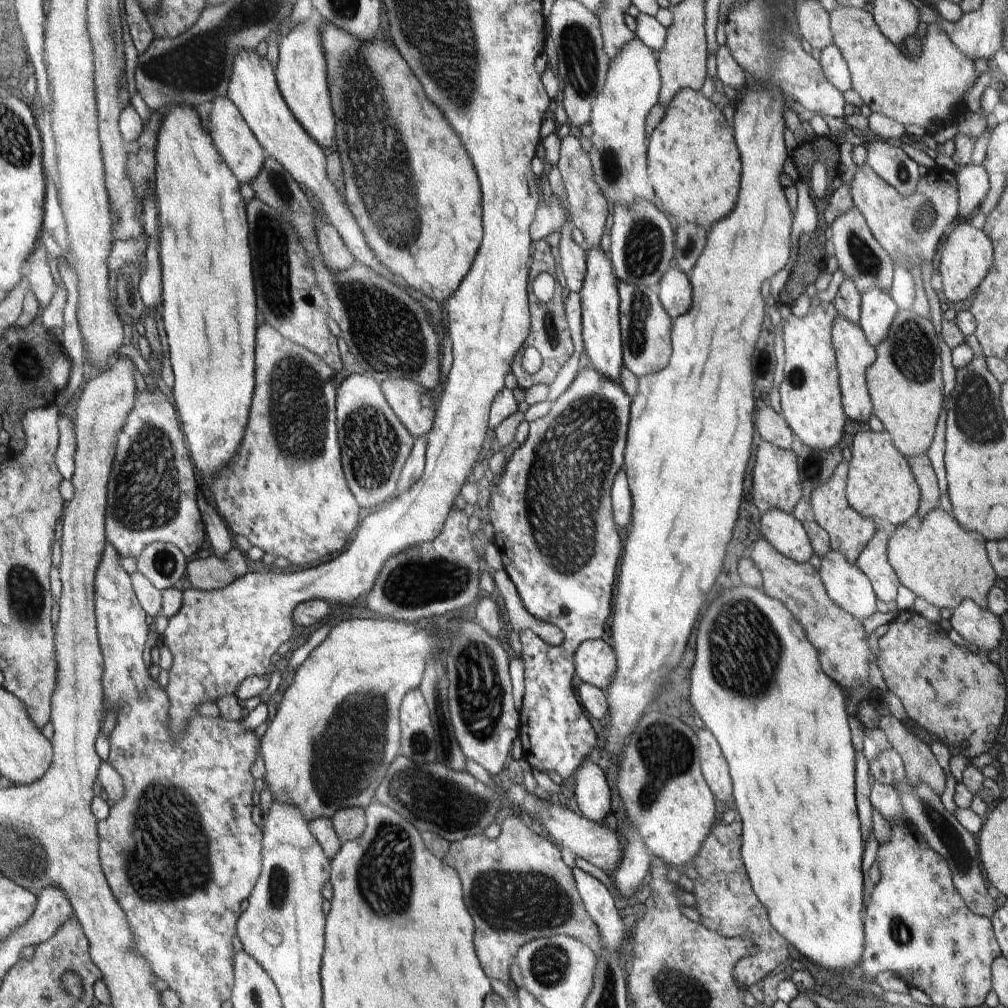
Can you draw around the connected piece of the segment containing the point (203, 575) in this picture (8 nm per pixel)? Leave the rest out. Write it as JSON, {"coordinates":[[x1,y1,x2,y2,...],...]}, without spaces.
{"coordinates":[[231,548,225,560,217,556,209,556,207,560,191,558,191,562,187,564,185,578,191,582,195,590,213,592,213,590,221,590,229,586,239,576,245,576,247,574,245,564,247,564,247,556]]}

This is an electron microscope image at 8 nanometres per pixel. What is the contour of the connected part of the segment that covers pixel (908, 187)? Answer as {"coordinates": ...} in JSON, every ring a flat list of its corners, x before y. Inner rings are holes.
{"coordinates":[[871,140,867,148,867,160,873,168,873,172,887,182,891,188,895,188,903,198,911,196,917,188,919,174,917,174,917,164,903,154,901,148,891,146,883,140]]}

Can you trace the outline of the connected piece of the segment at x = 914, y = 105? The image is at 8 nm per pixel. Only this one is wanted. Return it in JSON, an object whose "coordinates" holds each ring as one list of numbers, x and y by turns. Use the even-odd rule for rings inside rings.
{"coordinates":[[837,6,835,10,827,12,827,16,833,46,839,48,851,74,851,90,859,94,863,106,867,106,873,114,889,116,903,126,941,126,943,120,951,114,953,106,963,102,961,94,977,80,973,60,963,56,949,42,937,22,921,30,921,54,909,56,905,50,891,44,879,32,871,14,861,8]]}

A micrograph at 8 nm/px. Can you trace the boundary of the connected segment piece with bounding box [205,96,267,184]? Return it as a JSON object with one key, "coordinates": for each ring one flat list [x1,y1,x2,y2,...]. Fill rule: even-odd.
{"coordinates":[[219,96,219,98,213,98,209,102,205,132,209,134,209,138,213,138,215,148,219,150,221,158,225,160,227,168,231,170,231,174,235,174,235,180,239,184,249,184,249,182,253,182,255,176,259,176,259,170,263,166,263,158,267,158,267,152,255,140,253,132,249,130,249,126,245,124,243,116,239,114,239,108,235,108,235,104,227,96,225,98]]}

